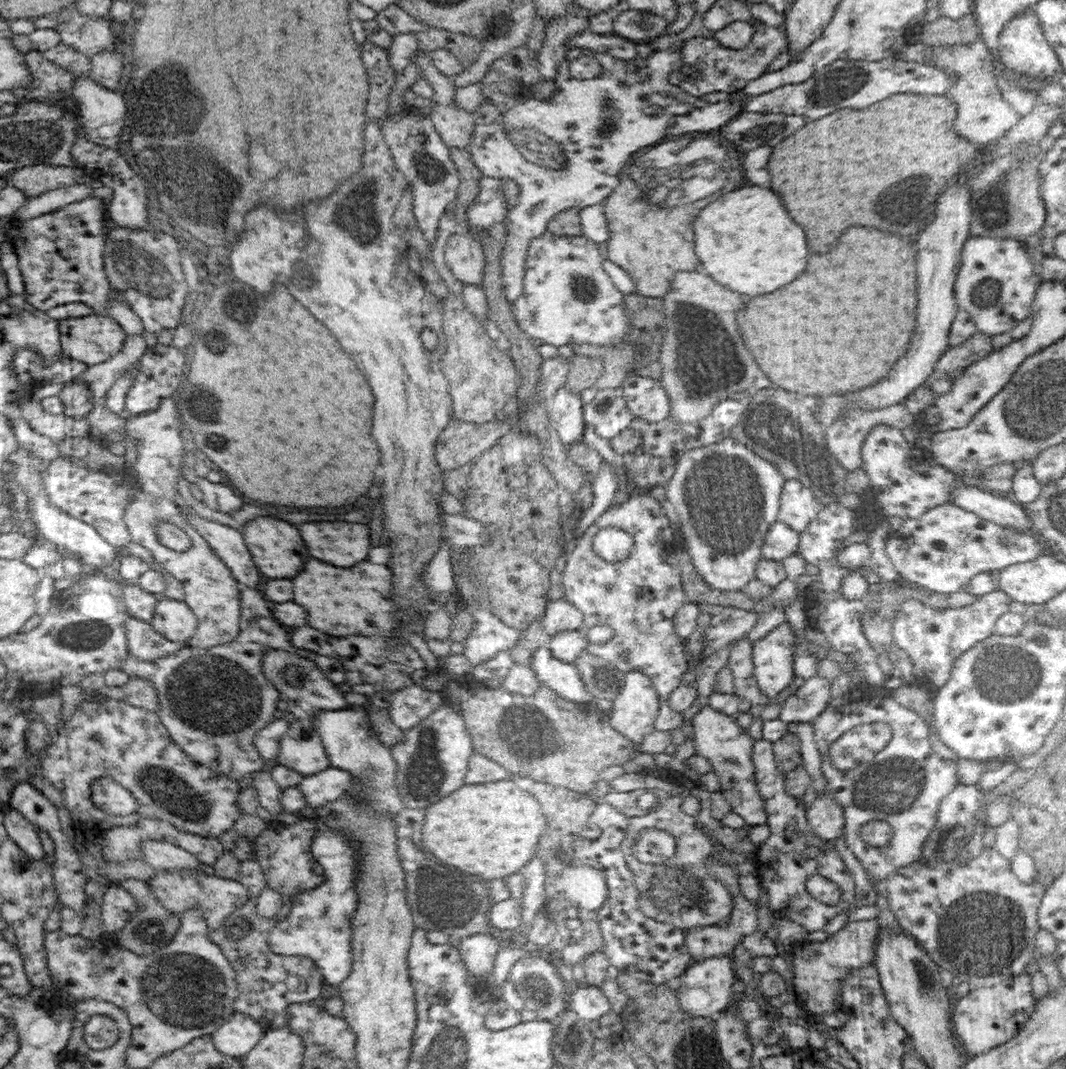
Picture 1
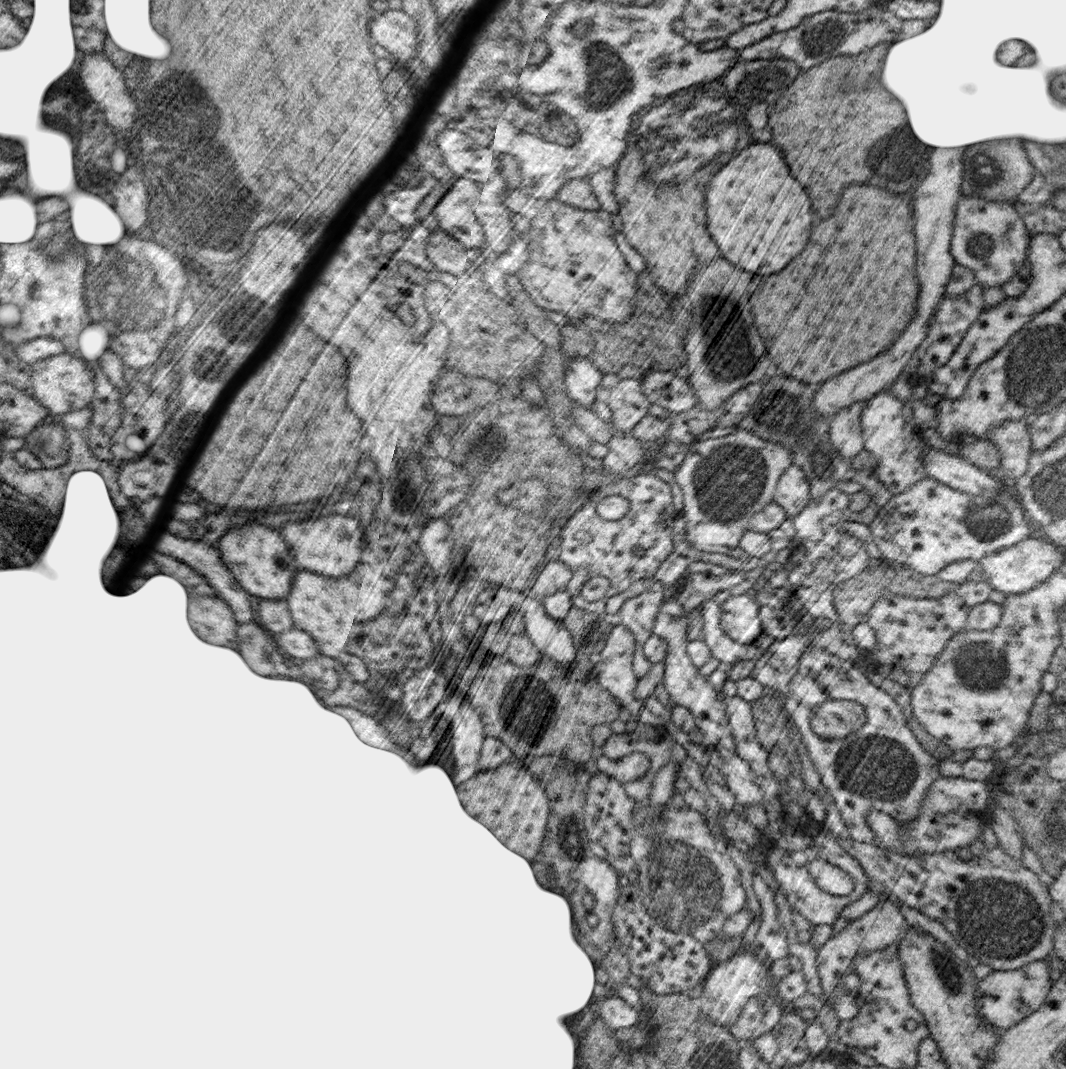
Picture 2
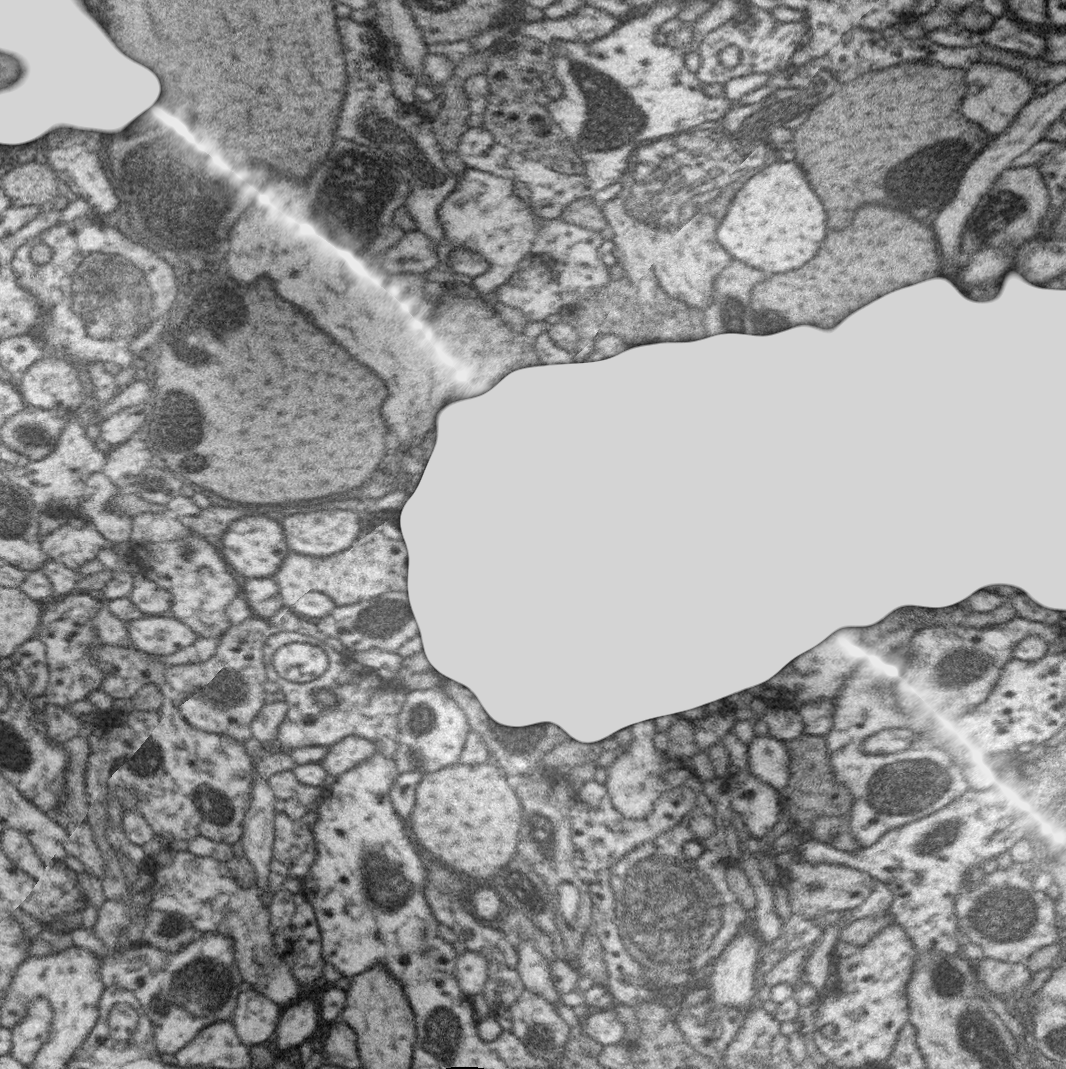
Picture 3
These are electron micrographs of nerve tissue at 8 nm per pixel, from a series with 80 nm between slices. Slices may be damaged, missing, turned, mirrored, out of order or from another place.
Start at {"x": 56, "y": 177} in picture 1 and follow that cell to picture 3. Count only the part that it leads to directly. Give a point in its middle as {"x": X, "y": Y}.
{"x": 33, "y": 184}

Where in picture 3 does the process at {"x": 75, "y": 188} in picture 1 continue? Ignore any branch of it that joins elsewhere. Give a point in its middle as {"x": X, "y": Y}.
{"x": 15, "y": 219}

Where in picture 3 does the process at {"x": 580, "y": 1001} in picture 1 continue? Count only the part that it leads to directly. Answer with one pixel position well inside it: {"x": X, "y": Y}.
{"x": 606, "y": 1027}

